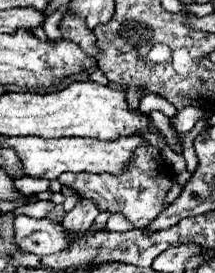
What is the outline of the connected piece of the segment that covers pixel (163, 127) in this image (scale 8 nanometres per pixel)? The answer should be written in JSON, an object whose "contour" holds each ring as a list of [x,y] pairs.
{"contour":[[[152,111],[152,113],[150,113],[150,121],[152,121],[152,123],[154,123],[154,127],[156,127],[164,137],[166,137],[168,145],[172,145],[172,149],[174,149],[174,151],[182,153],[182,147],[180,147],[178,135],[176,135],[176,131],[172,129],[170,119],[168,119],[164,113],[160,113],[160,111]]]}

